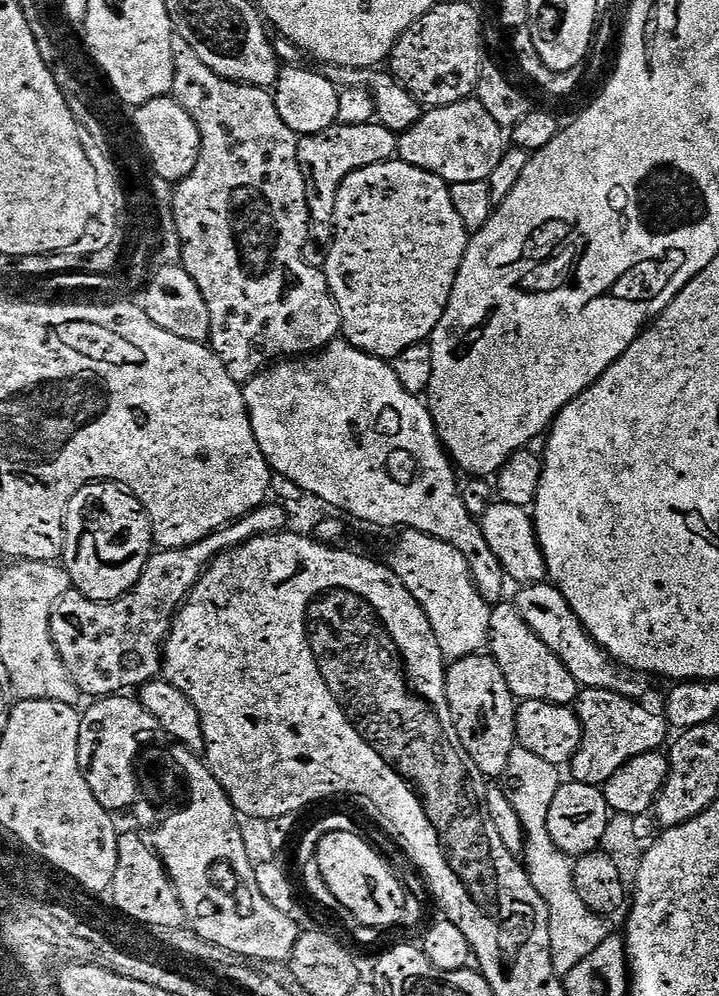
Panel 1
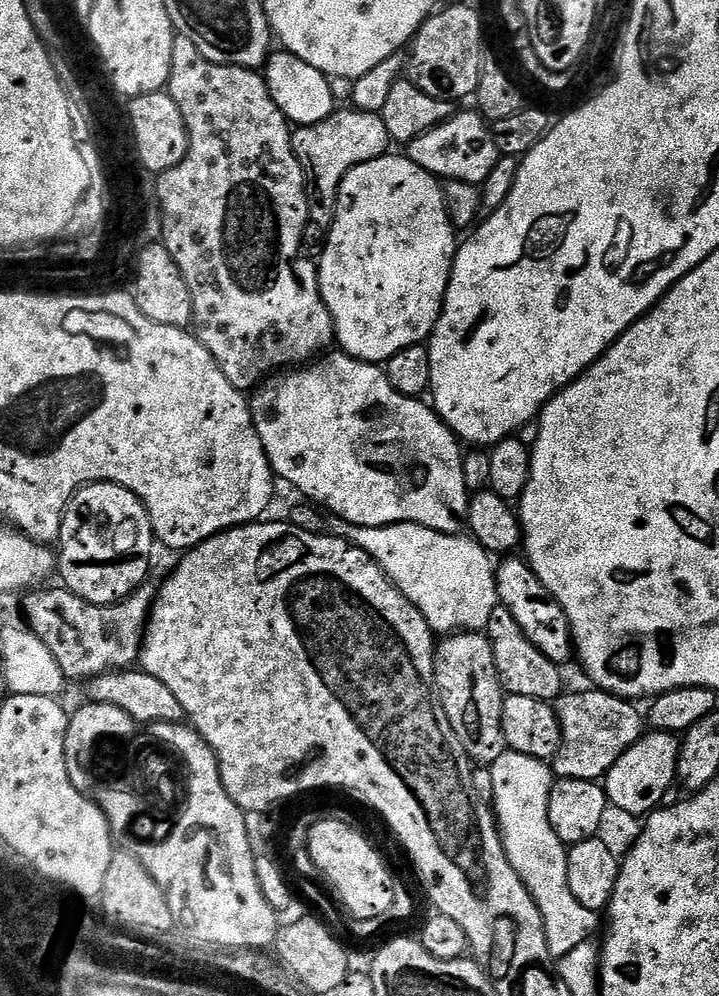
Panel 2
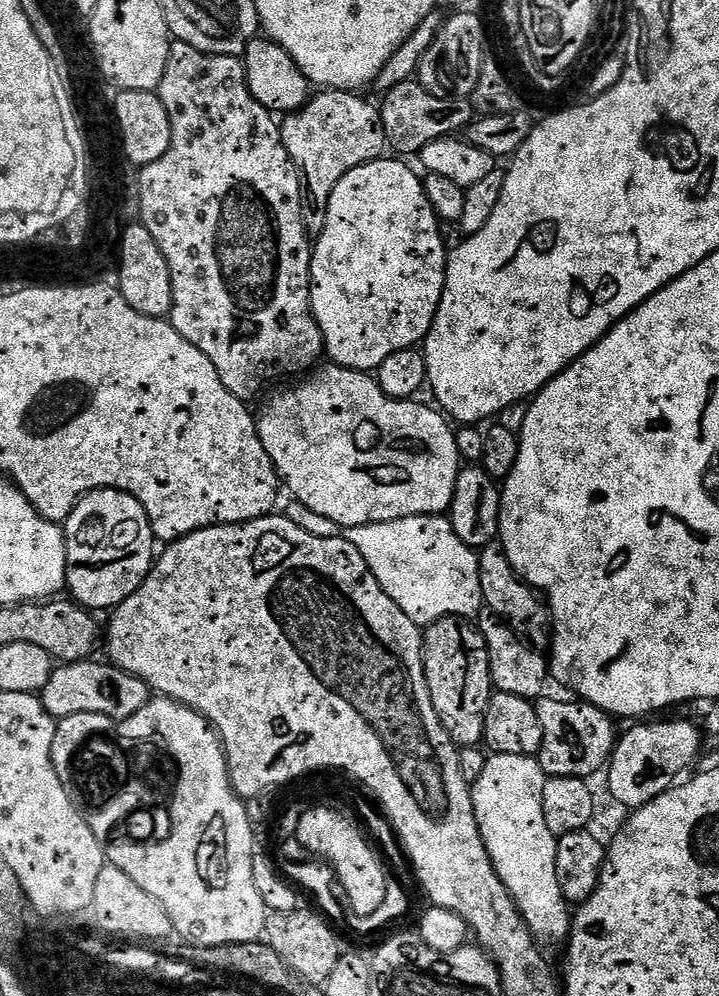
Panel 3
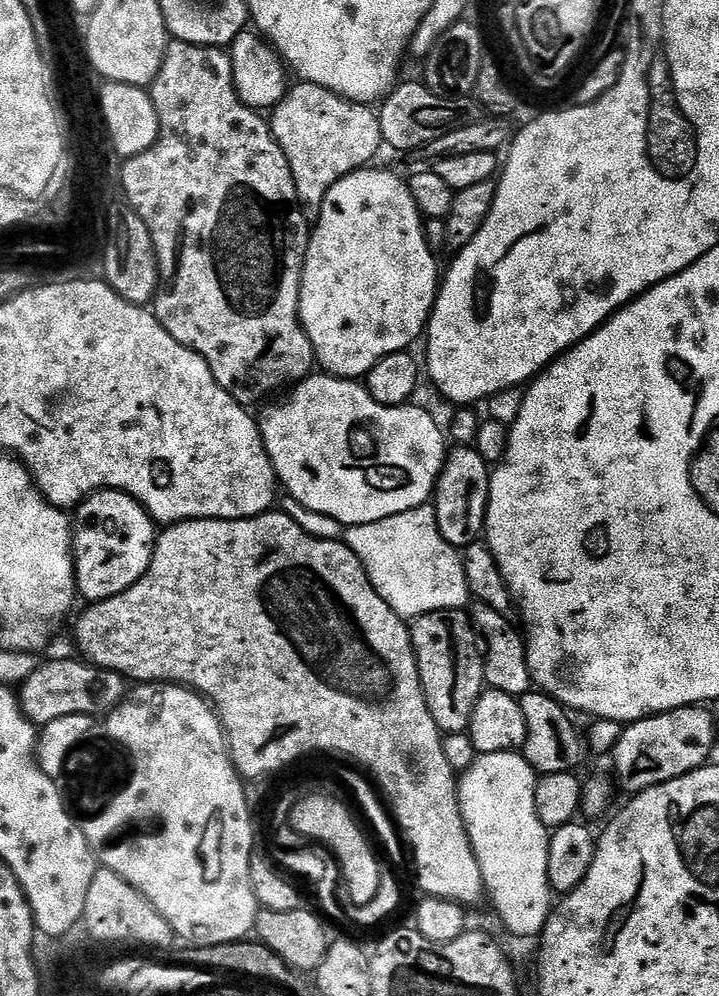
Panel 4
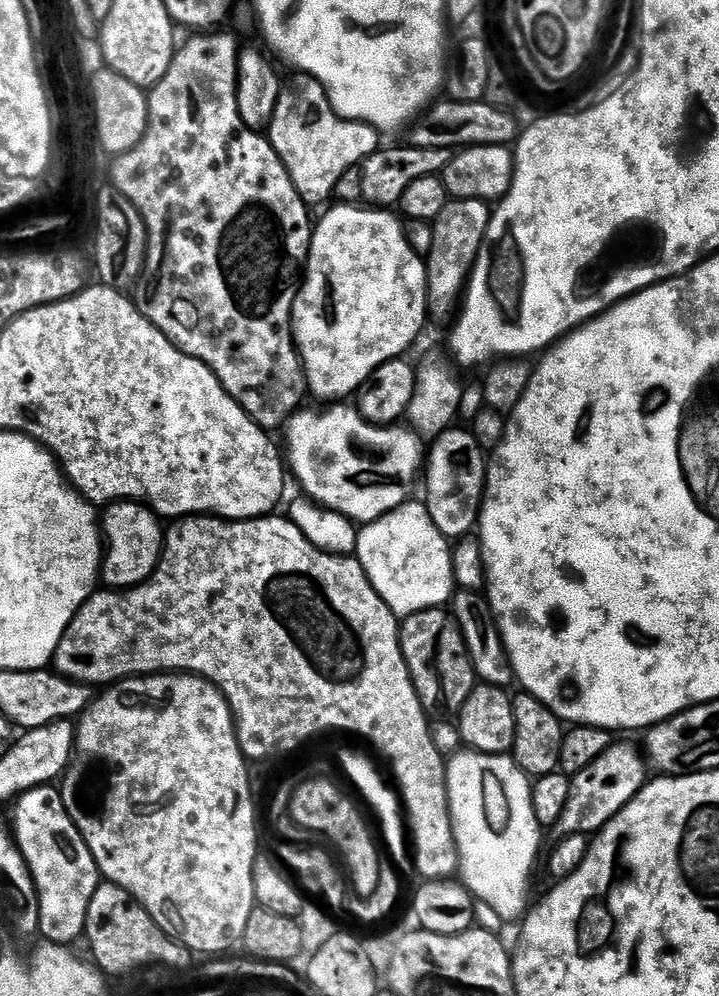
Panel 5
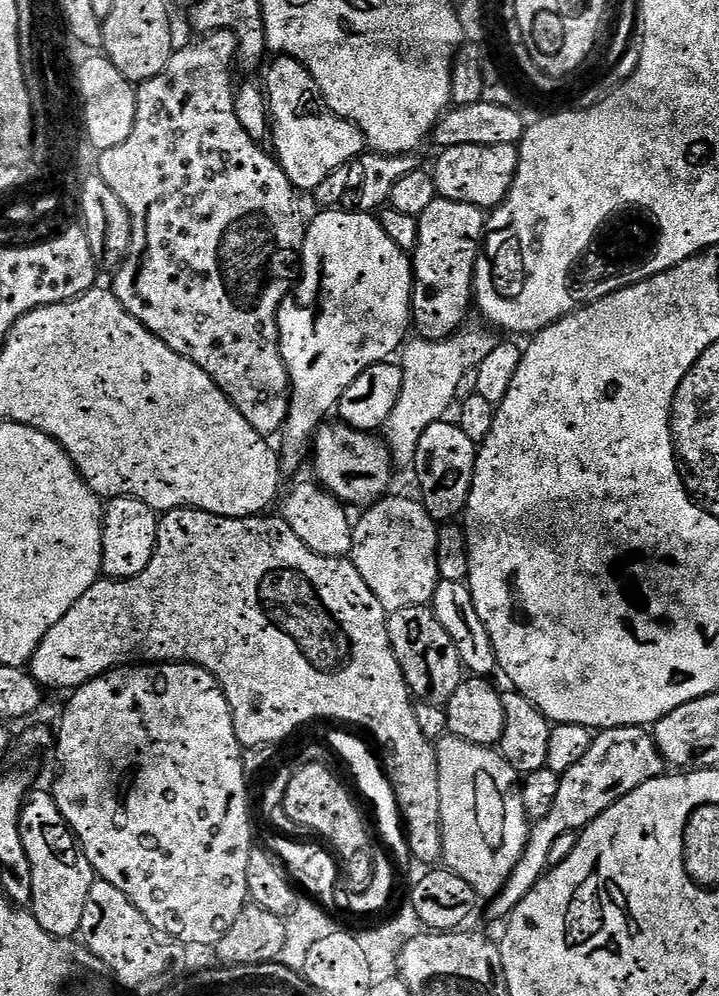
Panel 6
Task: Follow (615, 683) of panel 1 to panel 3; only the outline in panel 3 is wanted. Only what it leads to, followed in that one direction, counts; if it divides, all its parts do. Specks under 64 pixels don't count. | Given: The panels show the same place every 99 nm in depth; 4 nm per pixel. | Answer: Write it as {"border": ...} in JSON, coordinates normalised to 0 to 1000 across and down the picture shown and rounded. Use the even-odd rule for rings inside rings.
{"border":[[[694,545],[679,546],[665,554],[665,582],[670,584],[673,610],[704,623],[720,638],[733,643],[741,651],[757,653],[768,642],[768,623],[762,607],[747,591],[737,589],[709,568],[700,550]]]}

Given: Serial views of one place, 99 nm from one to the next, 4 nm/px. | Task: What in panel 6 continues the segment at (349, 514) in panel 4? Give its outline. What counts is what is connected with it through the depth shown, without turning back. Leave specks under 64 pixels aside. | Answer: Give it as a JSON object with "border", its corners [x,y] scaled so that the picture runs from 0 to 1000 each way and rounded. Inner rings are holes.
{"border":[[[477,424],[462,425],[452,425],[437,439],[438,481],[480,507],[516,508],[544,491],[545,455],[527,437],[499,434]]]}

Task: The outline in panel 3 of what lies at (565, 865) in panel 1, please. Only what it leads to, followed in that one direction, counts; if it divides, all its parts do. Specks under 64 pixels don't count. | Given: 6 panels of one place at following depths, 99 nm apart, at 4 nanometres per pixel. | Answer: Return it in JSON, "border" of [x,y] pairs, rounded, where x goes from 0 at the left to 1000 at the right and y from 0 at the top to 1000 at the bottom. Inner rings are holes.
{"border":[[[691,755],[677,760],[675,773],[670,774],[670,779],[665,781],[662,787],[655,788],[655,792],[668,836],[676,845],[676,853],[684,861],[684,868],[712,900],[713,906],[720,910],[725,922],[740,936],[741,944],[752,953],[764,954],[762,952],[771,951],[772,948],[783,949],[789,945],[790,937],[796,935],[797,917],[793,915],[793,907],[782,898],[776,874],[772,873],[776,840],[768,836],[765,829],[759,829],[754,813],[758,782],[747,760]]]}

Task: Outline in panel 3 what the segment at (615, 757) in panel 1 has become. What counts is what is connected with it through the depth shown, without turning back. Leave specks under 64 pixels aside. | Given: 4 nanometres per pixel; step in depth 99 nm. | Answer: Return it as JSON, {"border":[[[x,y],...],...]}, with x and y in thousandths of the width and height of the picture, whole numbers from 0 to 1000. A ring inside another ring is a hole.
{"border":[[[762,702],[744,704],[748,722],[754,724],[754,749],[748,762],[758,780],[814,781],[841,770],[860,746],[858,724],[823,707],[800,702]]]}

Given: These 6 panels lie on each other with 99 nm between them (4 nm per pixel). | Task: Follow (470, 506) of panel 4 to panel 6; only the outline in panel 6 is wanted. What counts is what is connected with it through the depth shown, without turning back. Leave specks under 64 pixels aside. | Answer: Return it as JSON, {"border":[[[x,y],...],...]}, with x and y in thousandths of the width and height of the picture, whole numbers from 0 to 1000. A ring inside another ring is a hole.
{"border":[[[615,421],[601,426],[587,436],[579,453],[576,475],[584,485],[583,501],[590,511],[608,524],[629,524],[651,509],[654,492],[659,484],[659,468],[665,447],[648,436],[643,436],[638,426]],[[624,425],[624,426],[623,426]]]}

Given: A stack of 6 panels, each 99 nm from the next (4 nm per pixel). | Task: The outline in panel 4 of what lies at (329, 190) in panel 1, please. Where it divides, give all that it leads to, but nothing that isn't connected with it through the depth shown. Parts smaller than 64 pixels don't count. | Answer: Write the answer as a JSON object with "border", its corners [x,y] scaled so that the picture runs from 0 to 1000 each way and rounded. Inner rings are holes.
{"border":[[[412,82],[377,109],[378,134],[403,163],[409,187],[419,206],[444,211],[459,187],[477,177],[516,166],[534,145],[529,118],[522,107],[480,100],[441,84]]]}

